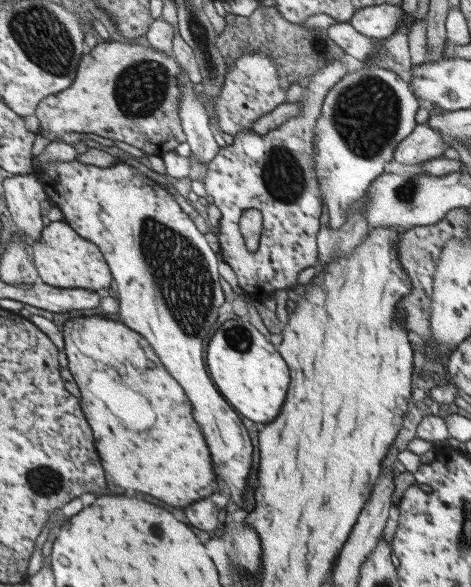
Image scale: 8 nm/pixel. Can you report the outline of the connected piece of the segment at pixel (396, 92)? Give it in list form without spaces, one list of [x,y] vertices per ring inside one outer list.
[[[363,64],[362,68],[358,70],[353,70],[353,72],[346,72],[346,74],[339,80],[335,82],[331,89],[327,90],[327,93],[324,95],[324,100],[321,102],[320,115],[316,119],[316,136],[312,138],[315,148],[312,150],[312,155],[315,161],[313,161],[313,170],[315,170],[315,175],[317,176],[317,186],[320,187],[321,192],[321,202],[325,202],[325,208],[327,208],[327,216],[329,217],[329,228],[336,230],[343,224],[346,219],[346,214],[349,212],[348,207],[355,204],[359,201],[366,192],[368,192],[369,184],[372,184],[377,177],[380,176],[381,166],[385,162],[391,160],[391,152],[395,152],[395,144],[400,144],[402,139],[405,138],[405,135],[412,132],[415,126],[415,112],[418,110],[417,98],[412,93],[410,85],[401,80],[401,77],[398,77],[394,72],[391,72],[389,69],[381,69],[381,67],[371,67],[369,65]]]

